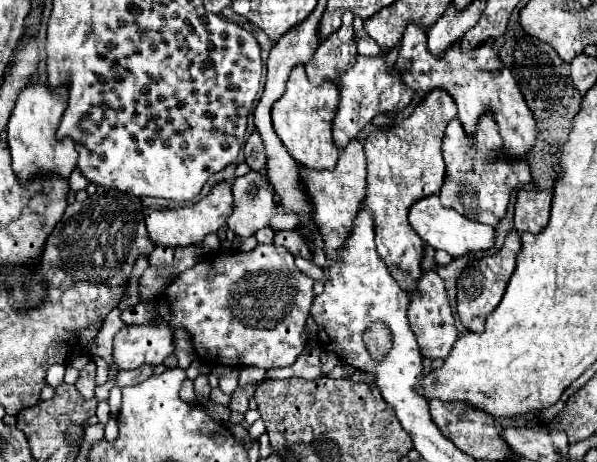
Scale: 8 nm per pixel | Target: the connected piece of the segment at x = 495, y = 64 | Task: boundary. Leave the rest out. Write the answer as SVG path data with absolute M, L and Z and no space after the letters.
M409 25L399 47L397 63L401 65L401 77L405 77L405 85L409 85L409 89L423 93L445 89L453 97L459 107L459 121L469 137L475 135L481 115L491 113L503 139L501 153L507 159L525 159L525 155L535 147L537 121L529 111L511 71L505 69L499 55L493 51L493 41L487 41L469 53L463 53L461 47L455 45L443 55L441 61L437 61L427 49L427 35L423 35L423 31L415 25Z

